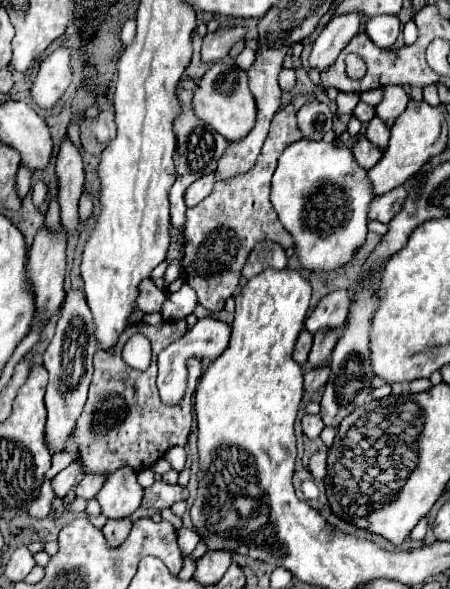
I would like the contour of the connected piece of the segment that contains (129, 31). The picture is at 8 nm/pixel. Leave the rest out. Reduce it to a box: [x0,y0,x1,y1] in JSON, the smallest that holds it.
[120,19,136,47]

